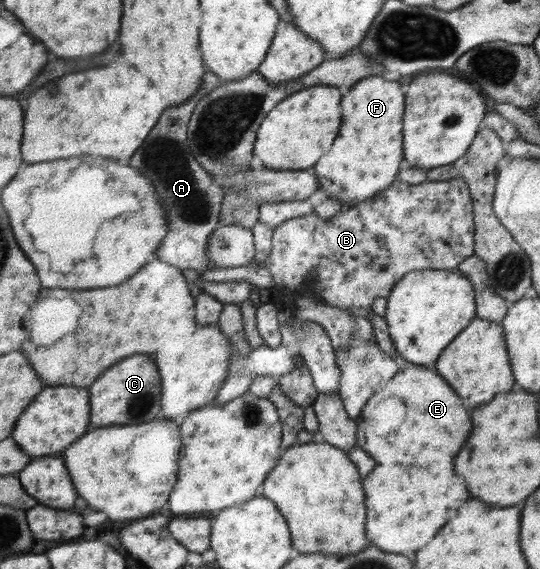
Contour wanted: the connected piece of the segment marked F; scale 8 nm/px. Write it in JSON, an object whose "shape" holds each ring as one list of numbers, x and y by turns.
{"shape":[[382,74,370,75,354,83,342,98,340,98,340,124,337,136,332,142,330,152,326,152,318,164,310,168,318,179,318,188,326,191,330,199,338,200,340,207,350,207,366,199,382,194,384,189,396,178,398,166,403,159,401,132,402,114,404,108,404,93,396,78]]}

